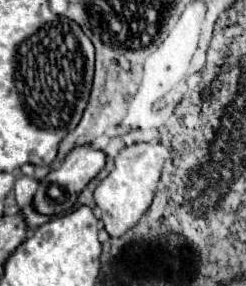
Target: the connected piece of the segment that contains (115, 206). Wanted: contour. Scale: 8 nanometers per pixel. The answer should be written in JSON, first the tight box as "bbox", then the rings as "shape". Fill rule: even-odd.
{"bbox":[95,143,169,237],"shape":[[[133,143],[117,155],[115,169],[95,189],[95,203],[103,211],[101,219],[111,237],[121,237],[123,233],[127,233],[149,209],[155,197],[155,191],[157,191],[163,163],[167,157],[169,157],[169,149],[161,143],[155,143],[155,145]]]}

